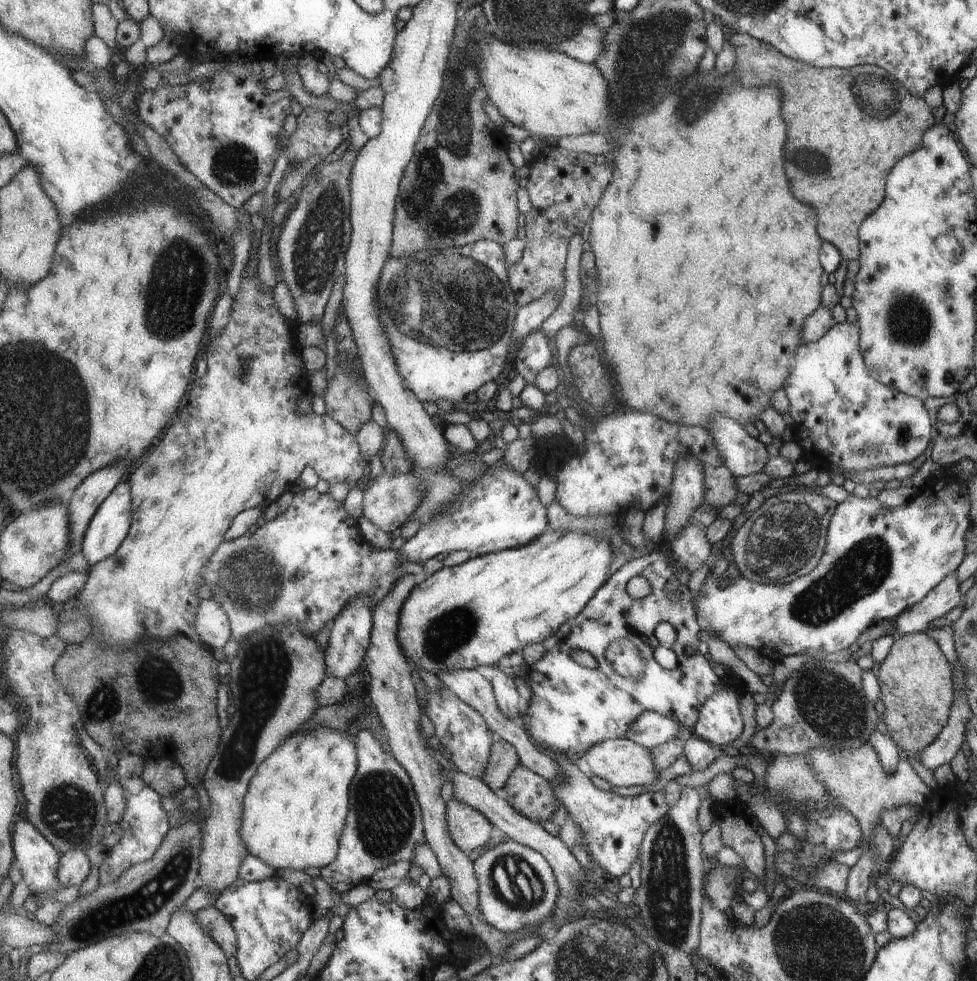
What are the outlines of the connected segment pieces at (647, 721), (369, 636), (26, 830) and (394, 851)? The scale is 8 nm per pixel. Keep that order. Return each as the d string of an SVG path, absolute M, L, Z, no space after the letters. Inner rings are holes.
M643 712L627 730L625 738L637 742L639 746L653 750L661 744L667 744L677 738L687 738L691 732L681 722L663 716L659 712Z
M359 598L343 610L343 614L335 620L335 626L333 626L331 638L329 638L329 646L325 650L329 676L347 680L349 676L357 674L365 666L365 656L373 642L373 628L375 628L375 610L369 606L369 600Z
M29 820L15 822L15 854L17 862L23 868L25 882L31 888L31 894L45 894L57 892L65 888L59 880L61 858L63 854L59 848L47 840L39 828Z
M359 732L359 772L351 784L351 814L347 818L347 828L343 830L341 850L333 864L321 870L321 876L329 884L363 886L373 880L379 870L393 864L405 862L413 866L415 852L427 846L425 812L415 792L415 782L407 768L381 748L381 742L369 732Z

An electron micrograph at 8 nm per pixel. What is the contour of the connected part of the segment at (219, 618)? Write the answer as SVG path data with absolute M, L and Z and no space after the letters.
M203 600L197 616L195 616L195 628L199 632L201 644L207 648L215 650L225 650L229 642L233 640L233 628L231 628L231 618L227 612L215 602L215 600Z

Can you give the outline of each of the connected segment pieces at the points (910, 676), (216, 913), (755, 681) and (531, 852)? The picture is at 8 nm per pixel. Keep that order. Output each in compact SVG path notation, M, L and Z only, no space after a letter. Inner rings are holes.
M925 632L897 634L887 658L879 664L877 678L881 690L877 706L883 712L887 736L891 736L891 740L907 754L923 752L937 740L949 722L949 706L953 706L953 668L947 666L941 650L925 636Z
M217 906L205 908L199 912L199 920L203 928L221 944L221 948L227 952L227 956L237 956L239 952L239 932L235 930L235 924L227 918L225 912L221 912Z
M709 634L709 636L705 638L705 642L707 642L707 648L709 648L709 660L707 660L707 662L713 664L713 668L715 668L715 666L725 666L725 668L733 670L735 676L739 676L739 678L743 680L743 684L745 684L745 688L747 688L749 694L771 694L769 688L761 684L759 676L753 674L753 672L735 656L735 652L733 652L721 638L717 638L715 634Z
M517 840L489 846L489 850L475 860L475 872L481 882L481 914L485 922L501 932L521 934L531 930L535 922L549 916L561 896L559 878L547 856Z

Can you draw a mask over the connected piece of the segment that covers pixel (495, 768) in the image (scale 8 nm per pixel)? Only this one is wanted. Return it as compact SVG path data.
M497 738L495 746L493 746L493 754L491 754L491 766L489 766L489 772L483 776L483 780L499 794L509 778L513 776L513 772L521 766L521 756L519 756L519 750L503 740L503 738Z

